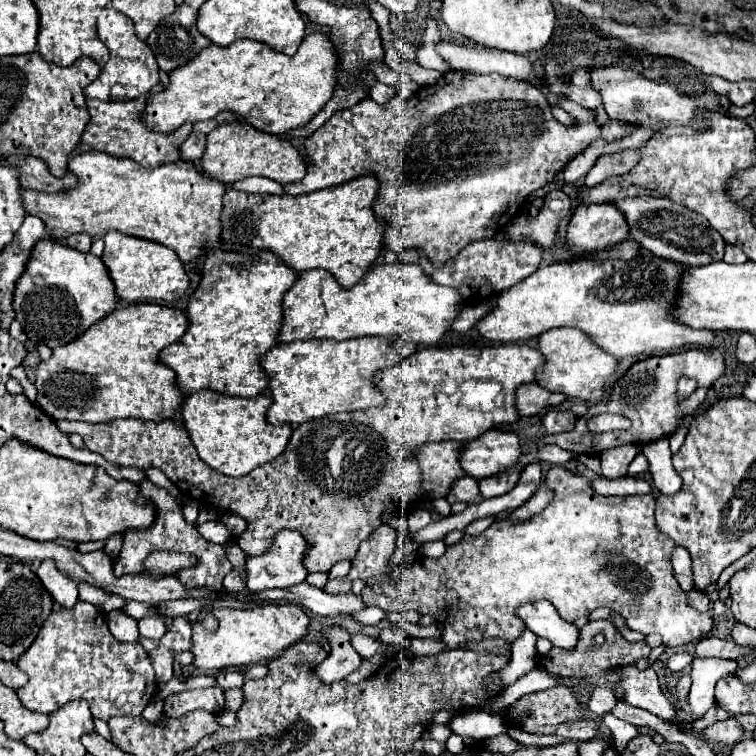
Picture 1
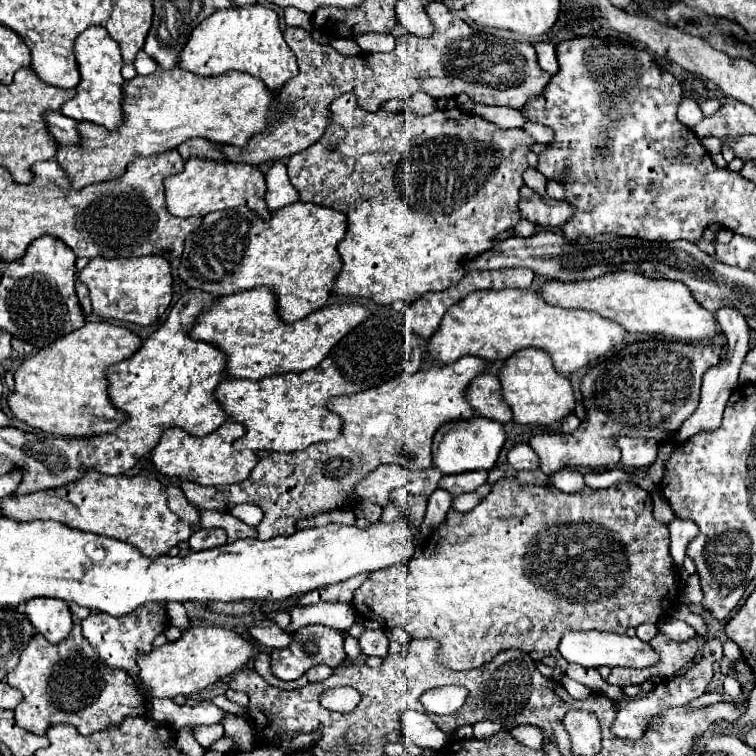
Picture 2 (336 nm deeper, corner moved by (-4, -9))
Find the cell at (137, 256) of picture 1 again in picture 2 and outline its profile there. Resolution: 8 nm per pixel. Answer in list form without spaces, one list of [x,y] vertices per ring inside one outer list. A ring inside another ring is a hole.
[[[130,257],[130,259],[92,259],[80,279],[88,285],[92,313],[104,319],[120,319],[138,325],[150,325],[166,313],[172,303],[172,269],[164,257]]]

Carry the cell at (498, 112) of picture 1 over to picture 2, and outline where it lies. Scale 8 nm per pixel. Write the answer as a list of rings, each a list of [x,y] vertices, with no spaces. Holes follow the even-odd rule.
[[[344,93],[338,99],[334,99],[330,105],[330,123],[322,139],[318,139],[310,147],[306,147],[304,151],[298,151],[296,155],[288,159],[288,177],[300,193],[300,201],[334,207],[348,215],[350,229],[346,231],[344,241],[338,245],[344,267],[334,283],[334,293],[346,295],[346,297],[366,297],[366,299],[372,299],[374,303],[390,305],[398,299],[412,303],[428,291],[444,291],[456,285],[468,273],[464,263],[468,263],[468,259],[476,259],[482,251],[488,251],[490,247],[494,247],[496,237],[502,231],[514,227],[522,219],[518,211],[518,189],[524,185],[522,173],[528,169],[526,155],[532,151],[532,145],[534,145],[534,139],[524,129],[500,129],[478,115],[462,115],[460,119],[454,119],[454,117],[446,117],[442,109],[436,109],[430,115],[414,115],[410,111],[390,113],[384,109],[370,113],[358,107],[356,97],[352,93]]]

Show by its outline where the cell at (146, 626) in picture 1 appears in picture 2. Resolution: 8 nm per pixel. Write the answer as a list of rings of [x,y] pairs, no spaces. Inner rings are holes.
[[[168,603],[166,615],[168,615],[168,623],[172,627],[180,627],[182,631],[186,631],[190,627],[190,617],[186,615],[186,609],[182,603]]]

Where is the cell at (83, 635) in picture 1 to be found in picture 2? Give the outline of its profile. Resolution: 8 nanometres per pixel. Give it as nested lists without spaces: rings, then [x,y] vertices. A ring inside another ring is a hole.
[[[80,623],[60,643],[48,643],[34,633],[22,651],[20,663],[8,673],[8,685],[24,693],[22,703],[14,709],[16,723],[30,733],[46,735],[50,725],[74,725],[80,735],[92,735],[104,727],[118,727],[128,715],[146,715],[146,697],[124,669],[108,669],[100,663],[96,651],[84,639]]]

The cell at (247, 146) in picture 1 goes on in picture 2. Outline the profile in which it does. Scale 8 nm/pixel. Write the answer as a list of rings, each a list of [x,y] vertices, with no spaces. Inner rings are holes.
[[[192,157],[186,161],[184,171],[172,175],[164,181],[166,189],[166,205],[168,211],[176,217],[192,217],[192,215],[208,215],[212,211],[232,209],[238,205],[248,205],[262,217],[270,217],[270,209],[264,203],[266,183],[264,173],[258,167],[246,163],[216,163],[210,159]]]

